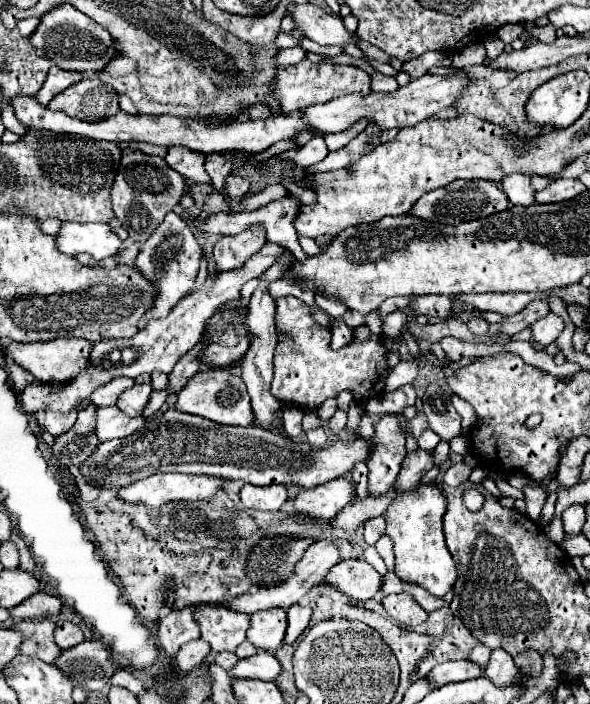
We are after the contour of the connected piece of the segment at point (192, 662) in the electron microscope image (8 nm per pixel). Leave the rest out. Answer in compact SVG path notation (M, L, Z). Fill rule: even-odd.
M198 638L190 644L184 644L178 650L174 660L182 672L190 672L190 670L198 668L200 664L204 664L208 656L210 656L210 644L206 644L206 640L202 640L202 638Z

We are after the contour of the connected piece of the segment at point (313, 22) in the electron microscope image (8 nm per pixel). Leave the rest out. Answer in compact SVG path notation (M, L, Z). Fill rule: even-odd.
M306 2L300 6L290 8L290 16L296 20L296 24L302 28L306 38L330 46L330 44L358 44L360 38L354 32L348 32L342 24L342 18L336 14L330 14L328 10Z

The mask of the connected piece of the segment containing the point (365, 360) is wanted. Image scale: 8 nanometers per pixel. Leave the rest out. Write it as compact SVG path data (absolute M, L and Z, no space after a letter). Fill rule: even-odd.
M294 296L276 298L276 316L274 316L274 320L276 320L278 344L274 352L272 392L278 400L282 400L286 404L294 404L298 408L308 408L310 410L310 408L320 408L326 398L336 398L344 390L352 392L354 402L358 402L358 404L366 404L370 398L376 398L384 392L386 376L388 376L388 364L386 364L388 350L386 350L380 336L372 334L364 342L350 340L340 350L332 350L330 348L330 338L332 338L330 328L324 328L324 326L316 324L310 306L306 306L302 300L298 300Z

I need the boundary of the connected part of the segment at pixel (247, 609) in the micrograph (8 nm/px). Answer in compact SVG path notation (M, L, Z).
M322 540L322 542L314 542L302 556L302 560L298 560L298 566L294 568L294 572L290 574L290 580L282 580L282 584L270 586L270 588L258 588L254 594L252 592L244 592L234 596L232 600L228 600L228 604L222 604L224 608L232 610L232 612L242 612L242 614L254 614L260 610L270 610L270 608L290 608L292 604L296 604L314 584L318 584L322 580L322 576L326 576L326 572L338 562L340 558L340 550L334 542L330 540Z

